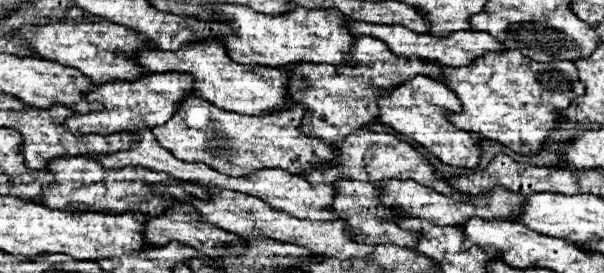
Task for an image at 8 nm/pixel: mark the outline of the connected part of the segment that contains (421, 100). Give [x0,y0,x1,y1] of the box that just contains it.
[377,75,481,167]

